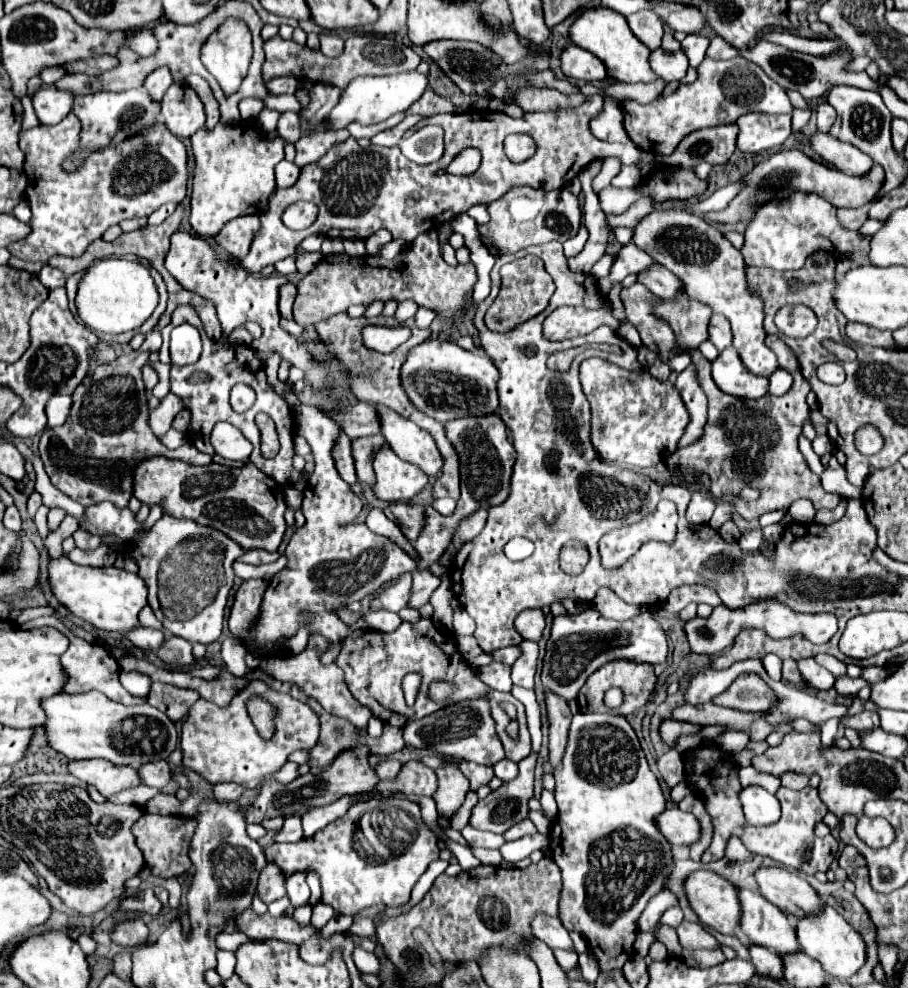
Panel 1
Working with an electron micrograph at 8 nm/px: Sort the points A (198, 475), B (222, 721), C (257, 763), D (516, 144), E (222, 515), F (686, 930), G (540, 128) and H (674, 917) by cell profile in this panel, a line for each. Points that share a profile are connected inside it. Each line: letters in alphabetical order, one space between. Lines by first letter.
A E
B C
D
F
G
H

